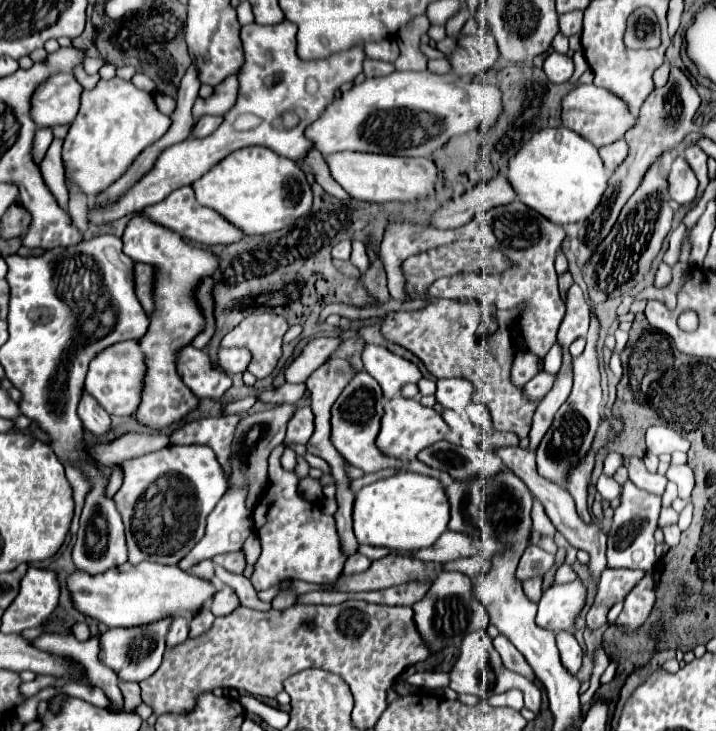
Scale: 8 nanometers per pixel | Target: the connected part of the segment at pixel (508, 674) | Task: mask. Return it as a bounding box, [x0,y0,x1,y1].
[449,630,541,714]

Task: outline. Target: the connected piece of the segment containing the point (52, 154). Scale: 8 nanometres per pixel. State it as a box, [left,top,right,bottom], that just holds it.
[39,138,69,210]

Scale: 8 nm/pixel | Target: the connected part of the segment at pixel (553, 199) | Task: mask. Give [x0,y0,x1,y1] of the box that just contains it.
[509,126,609,226]

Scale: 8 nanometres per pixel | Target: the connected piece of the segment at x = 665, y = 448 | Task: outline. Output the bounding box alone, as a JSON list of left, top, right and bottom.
[647,426,689,456]

